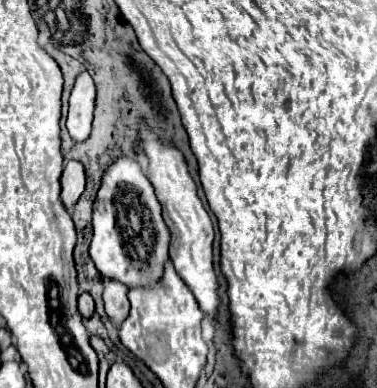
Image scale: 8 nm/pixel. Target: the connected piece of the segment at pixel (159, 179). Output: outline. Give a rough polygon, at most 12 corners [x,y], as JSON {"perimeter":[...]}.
{"perimeter":[[141,134],[171,262],[219,316],[213,224],[185,158]]}

